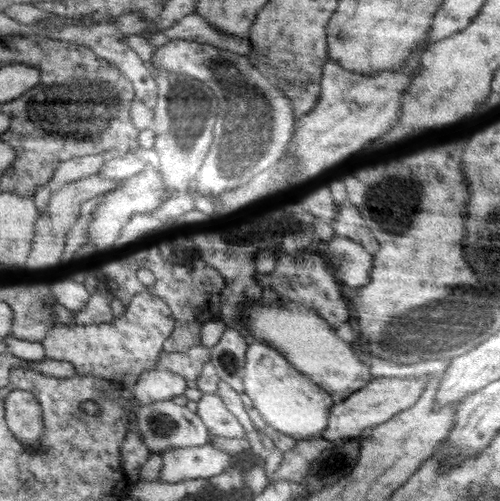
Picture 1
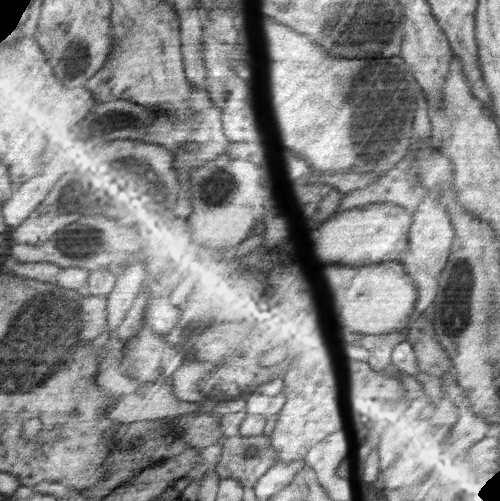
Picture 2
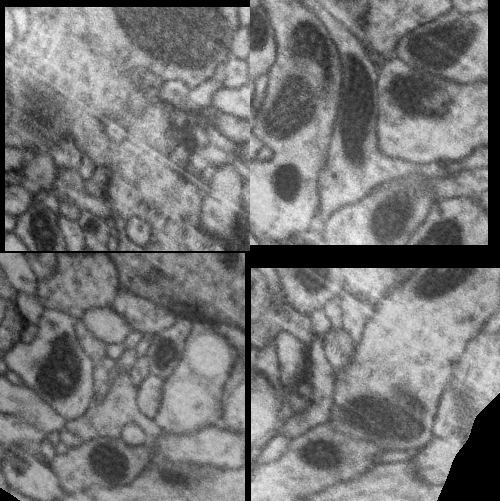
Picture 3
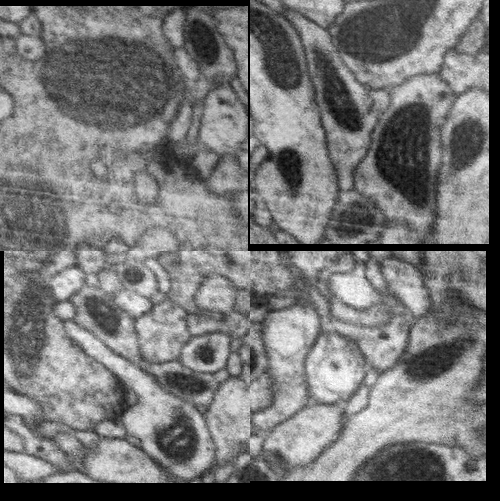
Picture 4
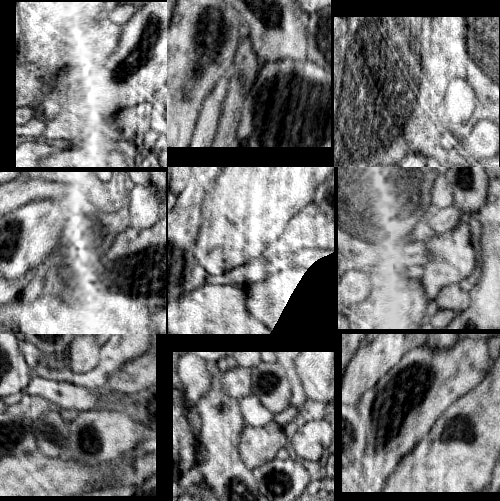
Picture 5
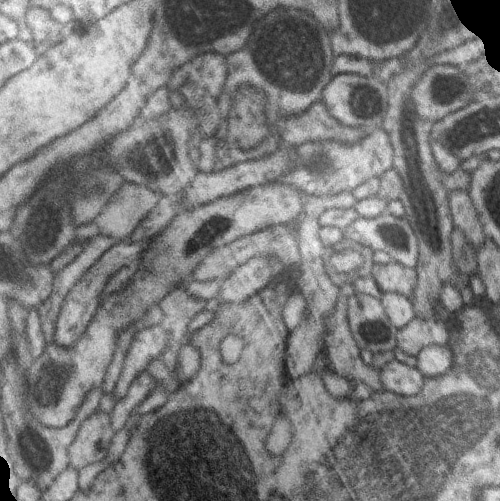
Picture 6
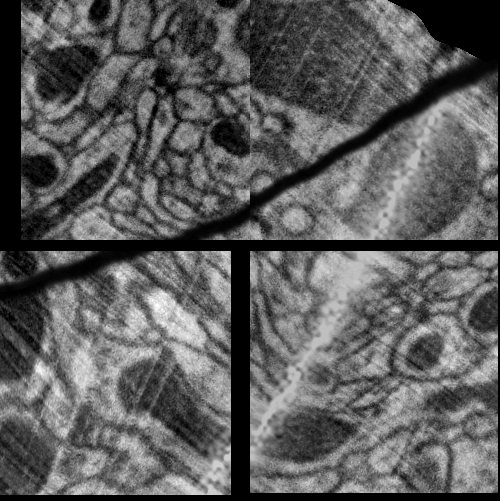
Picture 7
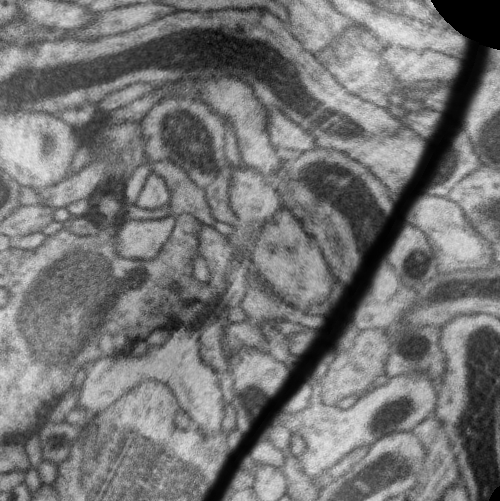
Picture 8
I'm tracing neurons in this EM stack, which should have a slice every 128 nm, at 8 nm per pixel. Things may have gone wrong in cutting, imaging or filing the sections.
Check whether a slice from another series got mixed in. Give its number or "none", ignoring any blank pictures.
none

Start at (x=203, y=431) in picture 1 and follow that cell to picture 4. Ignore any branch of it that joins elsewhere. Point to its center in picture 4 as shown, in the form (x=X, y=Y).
(x=174, y=432)

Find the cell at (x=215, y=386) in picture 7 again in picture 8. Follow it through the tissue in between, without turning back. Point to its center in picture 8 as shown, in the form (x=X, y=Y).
(x=285, y=133)

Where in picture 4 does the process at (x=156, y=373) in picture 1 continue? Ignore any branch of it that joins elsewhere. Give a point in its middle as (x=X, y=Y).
(x=209, y=352)

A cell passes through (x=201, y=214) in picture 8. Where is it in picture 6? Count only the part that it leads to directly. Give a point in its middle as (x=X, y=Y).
(x=122, y=342)

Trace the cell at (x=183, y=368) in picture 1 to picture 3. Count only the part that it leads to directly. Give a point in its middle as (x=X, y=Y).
(x=145, y=317)

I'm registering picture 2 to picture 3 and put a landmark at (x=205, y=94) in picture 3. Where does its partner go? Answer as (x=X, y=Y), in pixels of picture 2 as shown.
(x=124, y=300)

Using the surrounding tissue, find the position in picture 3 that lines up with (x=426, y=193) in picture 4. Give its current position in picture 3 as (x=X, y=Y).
(x=408, y=288)

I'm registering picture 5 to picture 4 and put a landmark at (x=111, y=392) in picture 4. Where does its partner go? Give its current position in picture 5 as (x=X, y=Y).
(x=181, y=459)

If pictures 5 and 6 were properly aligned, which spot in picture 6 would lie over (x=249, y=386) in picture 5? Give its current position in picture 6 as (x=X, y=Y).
(x=393, y=341)

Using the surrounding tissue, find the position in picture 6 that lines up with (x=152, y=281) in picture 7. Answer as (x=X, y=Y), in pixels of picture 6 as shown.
(x=235, y=198)

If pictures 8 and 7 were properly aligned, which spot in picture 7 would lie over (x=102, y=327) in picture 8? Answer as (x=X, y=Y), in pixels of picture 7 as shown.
(x=382, y=173)

